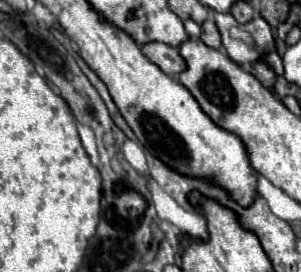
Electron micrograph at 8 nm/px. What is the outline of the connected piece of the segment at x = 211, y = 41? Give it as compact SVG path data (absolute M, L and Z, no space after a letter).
M209 17L203 25L201 25L201 41L213 49L221 47L221 35L217 31L217 25L213 21L213 17Z

